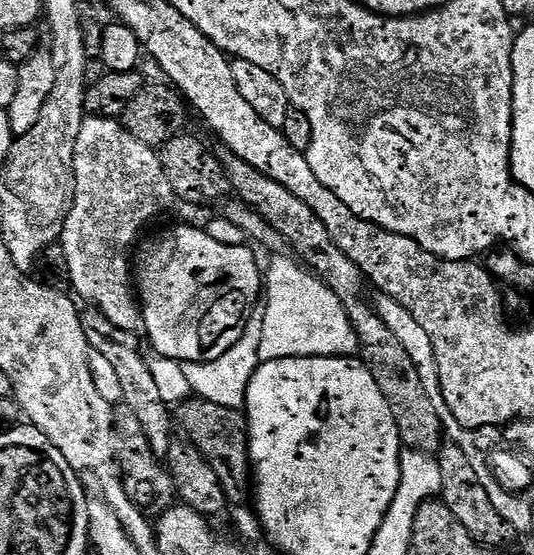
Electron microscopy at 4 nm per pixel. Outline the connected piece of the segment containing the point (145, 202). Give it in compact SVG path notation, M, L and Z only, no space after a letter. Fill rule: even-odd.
M84 116L75 148L75 198L69 219L65 219L61 244L65 259L69 259L71 289L79 292L88 306L99 309L113 327L121 327L121 331L138 334L143 329L143 310L133 288L133 250L144 236L143 228L154 217L161 216L175 200L169 179L165 179L161 159L152 146L138 141L122 120Z

